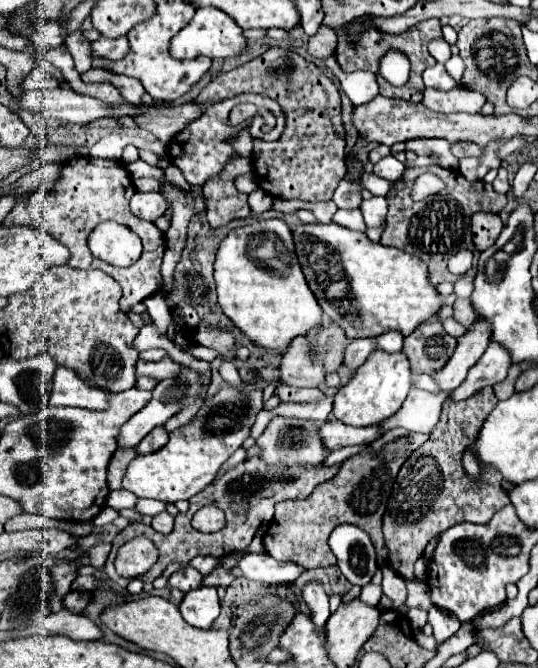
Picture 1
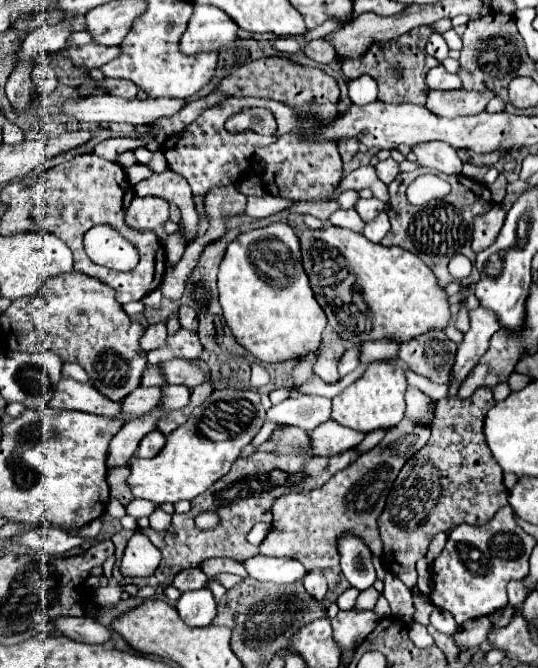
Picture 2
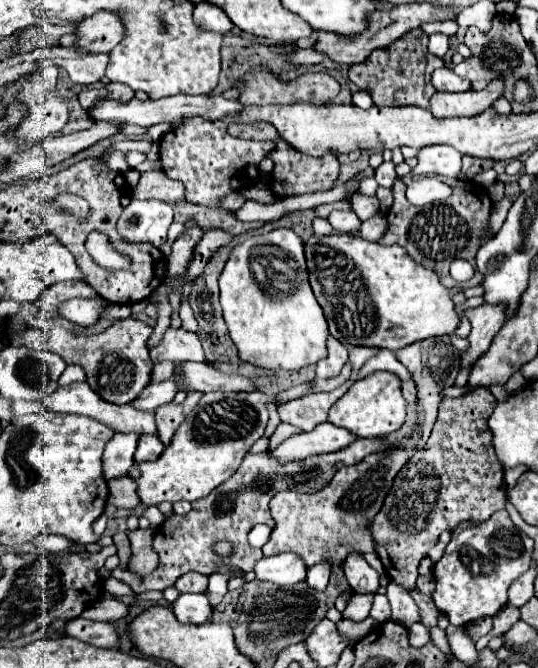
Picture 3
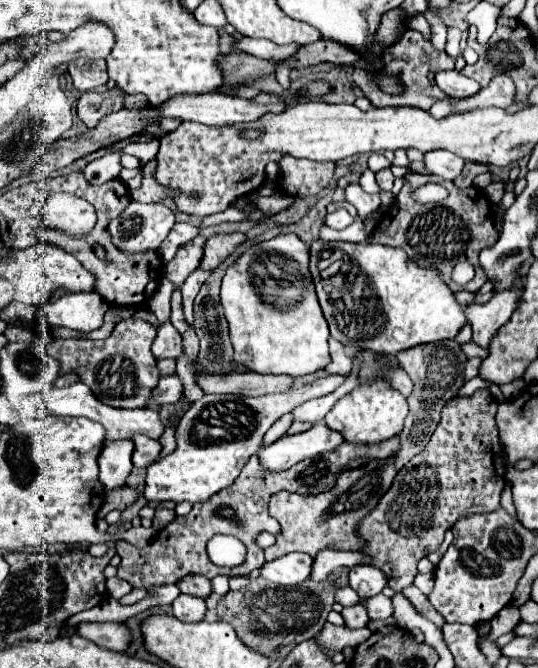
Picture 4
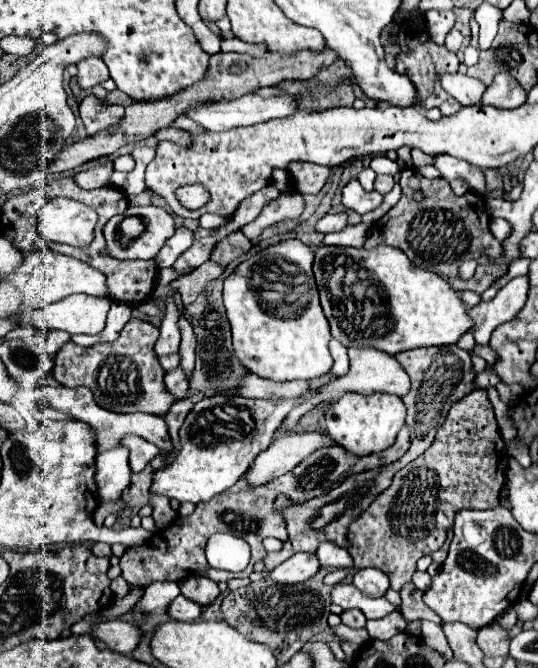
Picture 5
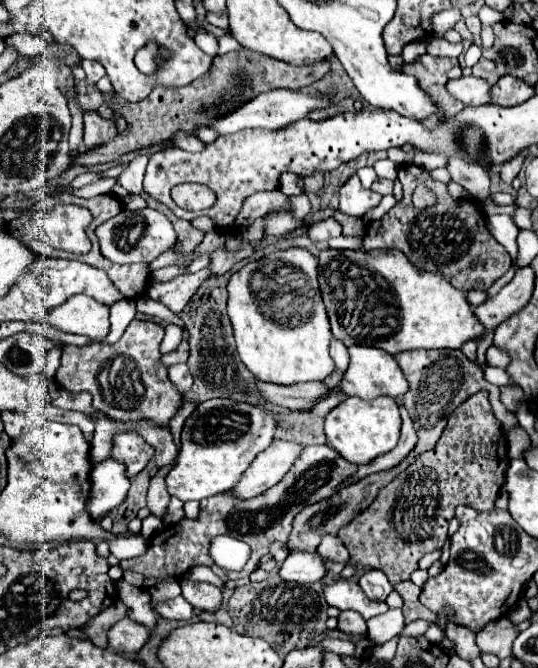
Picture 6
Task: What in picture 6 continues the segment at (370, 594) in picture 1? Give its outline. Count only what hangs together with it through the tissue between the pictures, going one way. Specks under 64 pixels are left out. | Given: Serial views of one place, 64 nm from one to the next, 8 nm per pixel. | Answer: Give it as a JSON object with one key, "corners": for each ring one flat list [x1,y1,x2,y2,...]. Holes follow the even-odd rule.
{"corners":[[340,612,338,630,352,636,362,636,366,634,368,628,366,628,366,620,358,612]]}

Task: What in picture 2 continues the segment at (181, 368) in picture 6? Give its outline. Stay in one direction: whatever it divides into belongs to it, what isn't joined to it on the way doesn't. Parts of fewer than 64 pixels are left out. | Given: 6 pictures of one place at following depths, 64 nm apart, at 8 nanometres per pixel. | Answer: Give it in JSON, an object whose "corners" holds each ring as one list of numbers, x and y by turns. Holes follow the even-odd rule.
{"corners":[[136,388,132,396,126,396,122,400,124,414,128,416,142,416,162,404,162,388]]}

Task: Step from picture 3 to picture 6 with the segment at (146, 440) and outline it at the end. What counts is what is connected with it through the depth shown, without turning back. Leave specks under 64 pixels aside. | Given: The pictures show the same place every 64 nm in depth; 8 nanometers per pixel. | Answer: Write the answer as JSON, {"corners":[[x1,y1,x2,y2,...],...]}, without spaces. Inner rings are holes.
{"corners":[[120,432,112,438,110,456,126,466,126,476,132,478,146,468,154,456,154,448,136,432]]}

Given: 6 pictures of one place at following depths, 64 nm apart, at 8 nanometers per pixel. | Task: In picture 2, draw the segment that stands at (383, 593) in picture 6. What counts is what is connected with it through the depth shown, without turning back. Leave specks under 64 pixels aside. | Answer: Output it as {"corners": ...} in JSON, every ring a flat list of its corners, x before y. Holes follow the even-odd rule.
{"corners":[[354,536,340,538,340,568,350,586,356,590,366,590,376,582,376,572,372,566,372,554,362,540]]}

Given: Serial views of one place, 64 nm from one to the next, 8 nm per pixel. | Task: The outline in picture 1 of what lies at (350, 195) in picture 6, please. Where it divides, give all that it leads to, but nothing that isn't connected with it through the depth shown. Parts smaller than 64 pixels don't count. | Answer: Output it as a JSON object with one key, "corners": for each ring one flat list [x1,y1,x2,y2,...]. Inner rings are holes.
{"corners":[[374,196,374,198,364,200,364,202,360,204,360,212,362,212,364,222,366,222,368,228,380,226,380,224,384,224,384,220,386,220,388,202,386,202,386,198,376,198,376,196]]}

